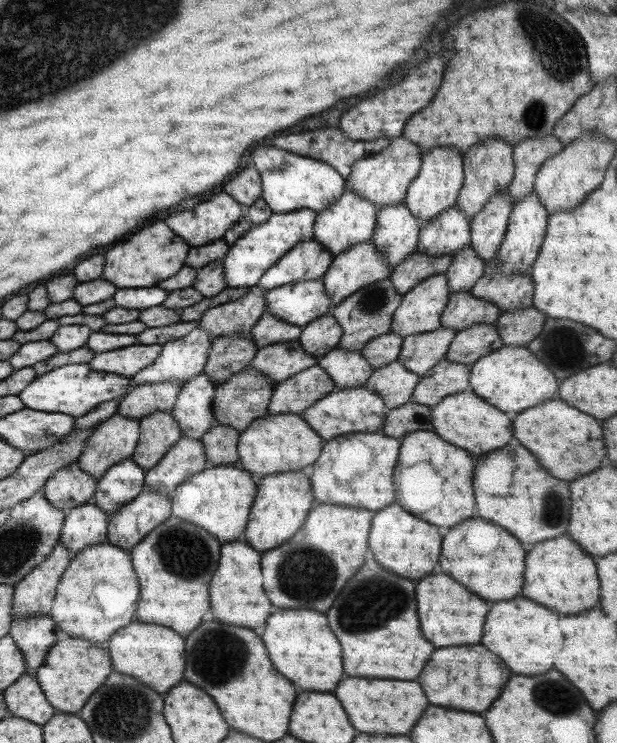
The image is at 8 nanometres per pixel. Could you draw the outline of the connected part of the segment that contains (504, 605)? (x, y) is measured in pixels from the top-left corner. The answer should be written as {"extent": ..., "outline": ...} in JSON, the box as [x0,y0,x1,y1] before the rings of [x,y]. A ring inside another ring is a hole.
{"extent":[481,598,563,676],"outline":[[[527,598],[494,602],[483,622],[481,644],[489,652],[497,654],[513,674],[523,674],[523,676],[543,674],[549,668],[553,668],[555,652],[561,650],[563,636],[557,628],[557,618],[559,616],[555,611],[539,606]]]}

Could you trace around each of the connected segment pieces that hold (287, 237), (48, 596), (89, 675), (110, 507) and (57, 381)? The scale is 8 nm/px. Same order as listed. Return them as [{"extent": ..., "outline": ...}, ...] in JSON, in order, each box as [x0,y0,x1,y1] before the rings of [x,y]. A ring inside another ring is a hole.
[{"extent":[223,209,316,288],"outline":[[[299,209],[286,213],[271,213],[265,222],[255,225],[229,247],[223,260],[223,280],[229,288],[257,285],[262,273],[276,263],[289,249],[301,241],[313,238],[316,213]]]},{"extent":[11,543,73,619],"outline":[[[61,543],[55,544],[43,562],[13,585],[11,617],[19,619],[35,613],[48,614],[53,594],[73,554]]]},{"extent":[35,635,111,714],"outline":[[[61,635],[52,644],[43,659],[41,666],[37,667],[35,678],[39,688],[43,691],[47,702],[55,712],[75,714],[87,702],[87,699],[105,680],[105,676],[111,672],[110,664],[107,662],[108,652],[102,643],[93,643],[77,637]],[[97,648],[101,650],[101,660],[93,664],[89,660],[89,650]]]},{"extent":[91,458,144,515],"outline":[[[131,458],[113,463],[97,480],[91,501],[106,515],[116,512],[143,490],[144,474]]]},{"extent":[19,364,131,417],"outline":[[[65,364],[39,378],[35,378],[25,390],[21,390],[19,401],[24,408],[43,413],[61,413],[81,417],[101,402],[108,402],[123,395],[131,388],[129,379],[115,374],[101,373],[87,368],[85,364]]]}]

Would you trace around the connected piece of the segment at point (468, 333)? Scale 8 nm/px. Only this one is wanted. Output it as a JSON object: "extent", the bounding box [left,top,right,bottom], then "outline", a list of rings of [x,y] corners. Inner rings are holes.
{"extent":[444,323,502,366],"outline":[[[473,323],[454,334],[453,340],[445,353],[444,358],[449,362],[473,366],[481,355],[485,355],[502,345],[501,337],[496,328],[489,323]]]}

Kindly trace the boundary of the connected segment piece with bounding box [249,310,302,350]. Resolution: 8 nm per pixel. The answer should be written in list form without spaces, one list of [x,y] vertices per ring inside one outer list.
[[[263,311],[263,314],[257,323],[251,327],[251,341],[255,343],[255,350],[261,349],[270,343],[279,343],[281,341],[290,341],[298,339],[302,327],[289,324],[277,319],[269,311]]]

